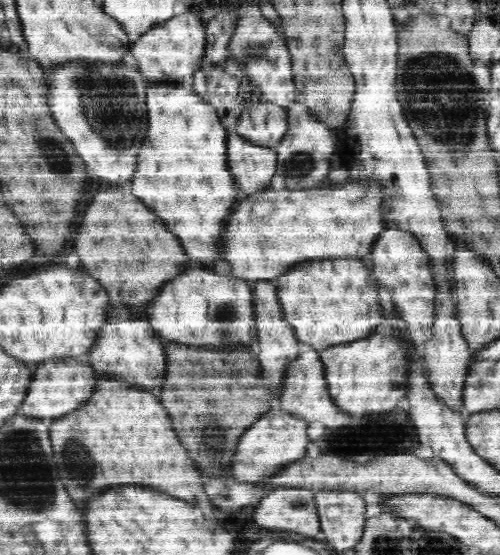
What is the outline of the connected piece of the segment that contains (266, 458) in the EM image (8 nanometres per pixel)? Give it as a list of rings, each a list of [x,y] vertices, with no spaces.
[[[277,408],[266,412],[258,422],[248,428],[238,447],[234,463],[234,479],[252,481],[252,483],[271,480],[280,471],[284,471],[290,463],[299,462],[306,455],[306,447],[311,441],[308,428],[309,423],[298,415]]]

